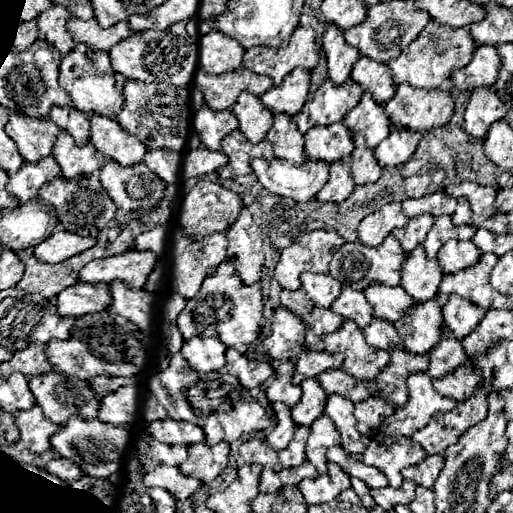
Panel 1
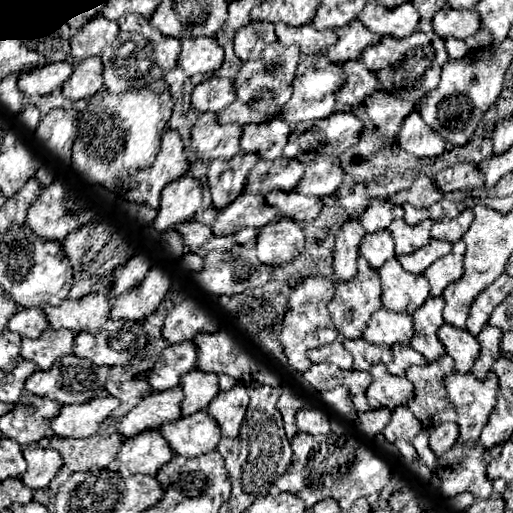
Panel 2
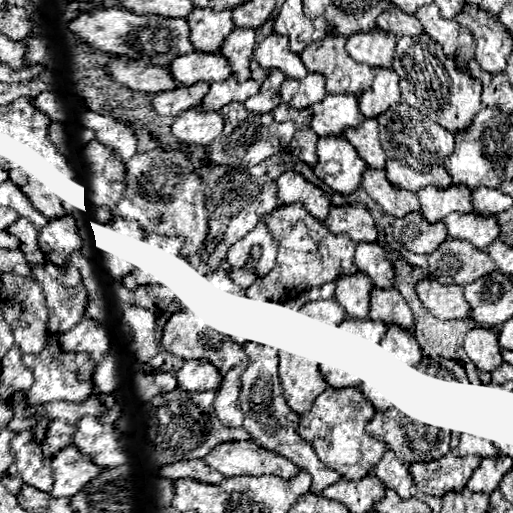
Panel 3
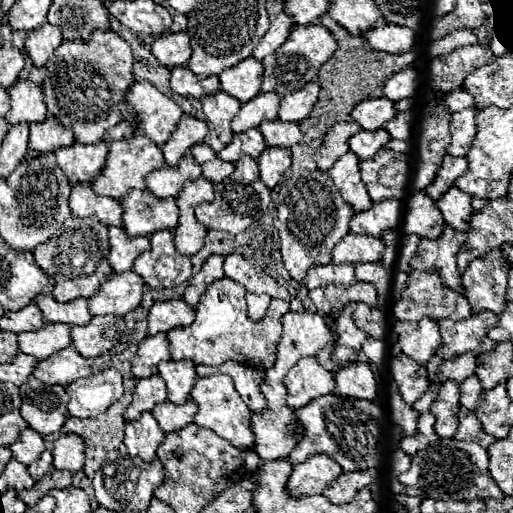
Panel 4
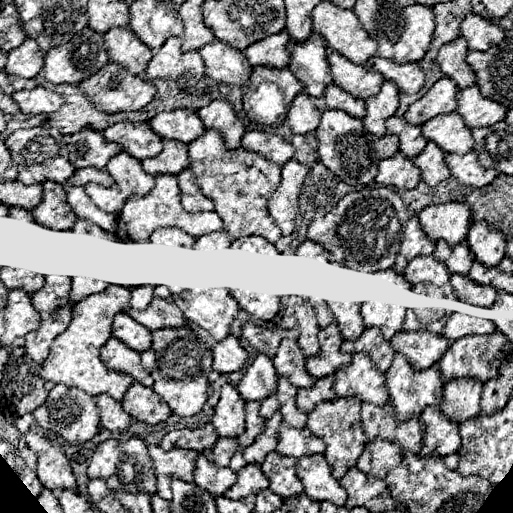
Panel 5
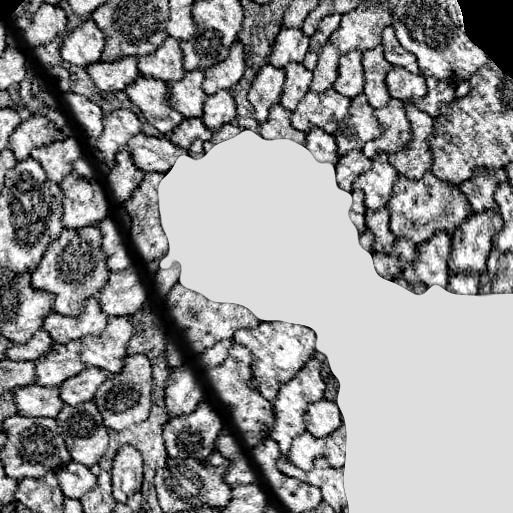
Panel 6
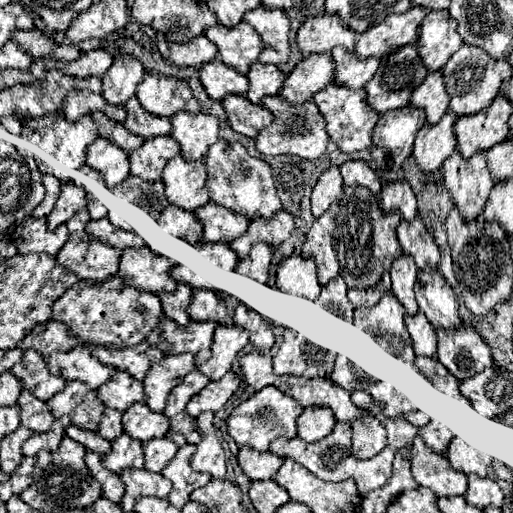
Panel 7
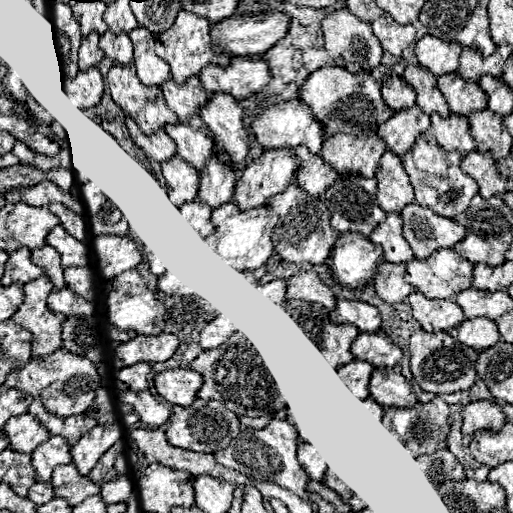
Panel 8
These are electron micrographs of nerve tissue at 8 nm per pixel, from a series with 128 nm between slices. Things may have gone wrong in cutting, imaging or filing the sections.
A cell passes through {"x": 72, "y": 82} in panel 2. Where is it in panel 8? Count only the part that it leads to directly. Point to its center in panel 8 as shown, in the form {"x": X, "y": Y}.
{"x": 393, "y": 37}

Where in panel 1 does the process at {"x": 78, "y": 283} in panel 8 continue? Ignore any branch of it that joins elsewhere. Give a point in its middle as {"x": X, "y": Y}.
{"x": 420, "y": 330}

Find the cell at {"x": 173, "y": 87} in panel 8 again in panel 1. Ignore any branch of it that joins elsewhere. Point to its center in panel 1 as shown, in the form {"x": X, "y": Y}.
{"x": 374, "y": 77}

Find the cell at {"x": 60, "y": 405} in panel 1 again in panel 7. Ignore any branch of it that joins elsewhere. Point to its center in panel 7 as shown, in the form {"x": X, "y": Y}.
{"x": 431, "y": 470}

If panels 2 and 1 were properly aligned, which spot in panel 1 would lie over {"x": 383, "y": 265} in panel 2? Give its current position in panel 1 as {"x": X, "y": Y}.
{"x": 411, "y": 241}

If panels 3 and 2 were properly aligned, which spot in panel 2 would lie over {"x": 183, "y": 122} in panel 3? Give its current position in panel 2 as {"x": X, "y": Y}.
{"x": 292, "y": 229}

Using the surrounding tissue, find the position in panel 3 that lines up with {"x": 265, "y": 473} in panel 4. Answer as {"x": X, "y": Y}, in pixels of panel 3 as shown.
{"x": 280, "y": 440}

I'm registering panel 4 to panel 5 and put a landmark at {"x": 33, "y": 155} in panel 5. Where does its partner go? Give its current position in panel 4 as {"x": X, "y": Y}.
{"x": 124, "y": 486}

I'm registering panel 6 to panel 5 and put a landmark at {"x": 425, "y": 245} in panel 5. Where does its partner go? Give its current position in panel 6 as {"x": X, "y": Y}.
{"x": 292, "y": 120}

